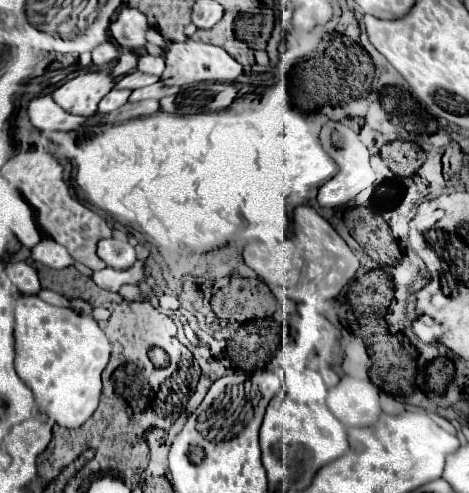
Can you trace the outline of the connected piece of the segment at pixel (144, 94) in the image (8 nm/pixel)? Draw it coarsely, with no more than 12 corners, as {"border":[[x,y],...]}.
{"border":[[162,81],[132,91],[130,101],[162,99],[178,93],[178,87],[166,87]]}

